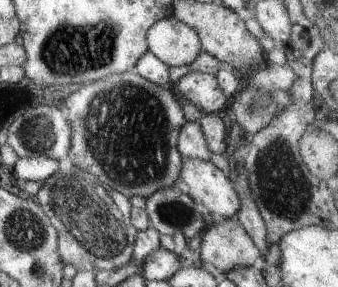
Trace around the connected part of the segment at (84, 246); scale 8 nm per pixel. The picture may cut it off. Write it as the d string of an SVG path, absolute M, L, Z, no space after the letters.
M77 166L70 170L58 170L46 180L44 186L38 190L34 199L42 206L50 224L57 230L57 243L60 258L65 264L72 264L78 270L113 271L126 266L133 257L133 244L137 235L131 223L131 200L124 194L104 186L93 174L81 171Z

